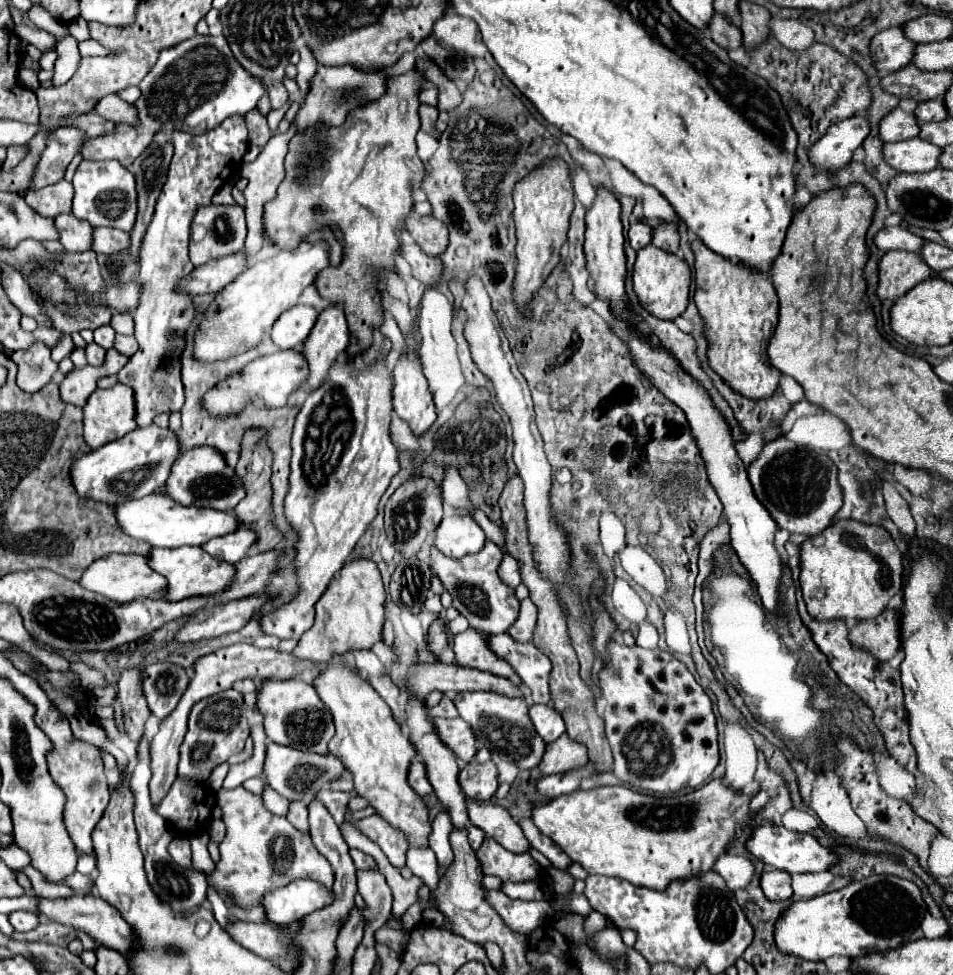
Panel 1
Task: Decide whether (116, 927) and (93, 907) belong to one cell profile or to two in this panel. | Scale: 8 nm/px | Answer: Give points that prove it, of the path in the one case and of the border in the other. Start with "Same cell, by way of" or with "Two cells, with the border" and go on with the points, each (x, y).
Same cell, by way of (105, 915)

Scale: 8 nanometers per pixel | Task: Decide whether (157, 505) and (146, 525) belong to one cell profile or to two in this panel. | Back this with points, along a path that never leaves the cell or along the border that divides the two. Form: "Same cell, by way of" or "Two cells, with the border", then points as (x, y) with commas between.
Same cell, by way of (151, 515)

